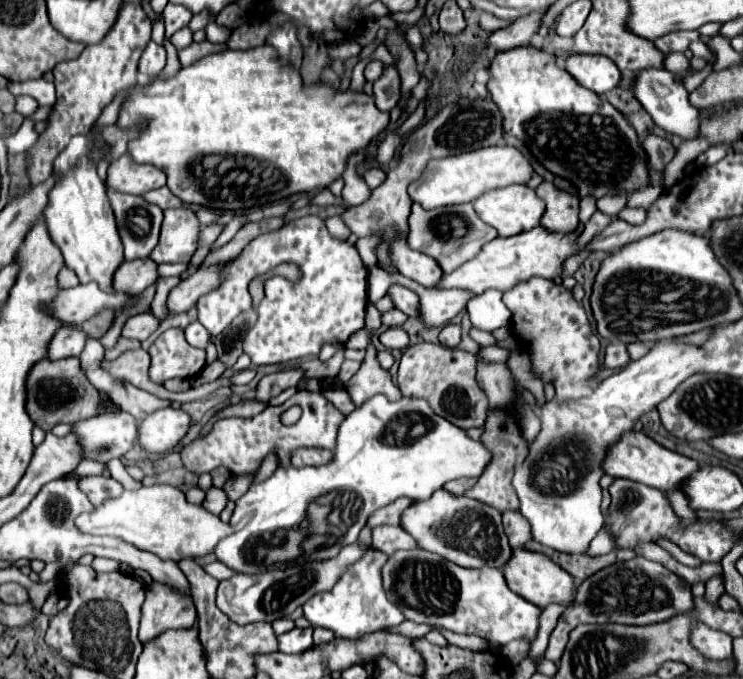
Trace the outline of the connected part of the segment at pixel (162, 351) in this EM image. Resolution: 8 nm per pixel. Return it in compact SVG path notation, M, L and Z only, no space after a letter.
M181 328L165 330L149 348L151 368L149 376L153 382L163 384L169 378L191 378L197 376L205 366L205 350L193 348Z

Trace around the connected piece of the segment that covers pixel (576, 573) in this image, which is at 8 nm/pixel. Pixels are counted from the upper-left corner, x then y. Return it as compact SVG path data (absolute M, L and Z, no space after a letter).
M529 540L525 544L527 550L531 552L539 552L539 554L545 554L549 556L557 566L561 566L565 572L569 572L577 582L583 582L585 578L589 578L591 574L599 572L601 568L609 566L609 564L615 564L615 562L621 562L621 560L629 560L635 556L633 550L629 548L623 548L623 550L611 550L609 554L603 554L603 556L589 556L589 554L567 554L567 552L557 552L553 548L545 548L541 544L537 544L535 540Z

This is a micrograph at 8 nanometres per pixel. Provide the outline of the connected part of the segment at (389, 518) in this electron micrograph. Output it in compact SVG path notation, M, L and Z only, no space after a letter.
M399 498L393 504L379 508L369 520L367 526L375 528L375 526L401 526L401 512L411 504L409 498Z

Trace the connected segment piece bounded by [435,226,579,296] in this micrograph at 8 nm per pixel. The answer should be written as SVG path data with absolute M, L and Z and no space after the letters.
M541 226L515 234L515 236L509 236L509 238L495 238L489 244L485 244L485 248L481 248L481 252L473 260L461 264L461 268L455 268L449 274L443 274L435 288L439 288L439 290L459 288L459 290L471 292L473 296L479 296L487 288L509 290L517 282L529 280L531 276L541 276L541 278L549 278L549 280L559 278L563 260L567 256L579 252L575 240L577 240L575 234L553 234Z

